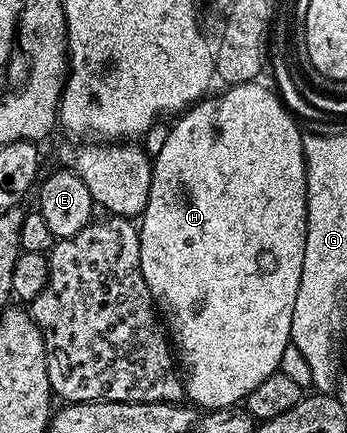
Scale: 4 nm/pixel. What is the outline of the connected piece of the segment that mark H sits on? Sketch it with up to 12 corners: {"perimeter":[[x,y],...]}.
{"perimeter":[[262,82],[152,156],[140,270],[202,410],[291,347],[303,129]]}

